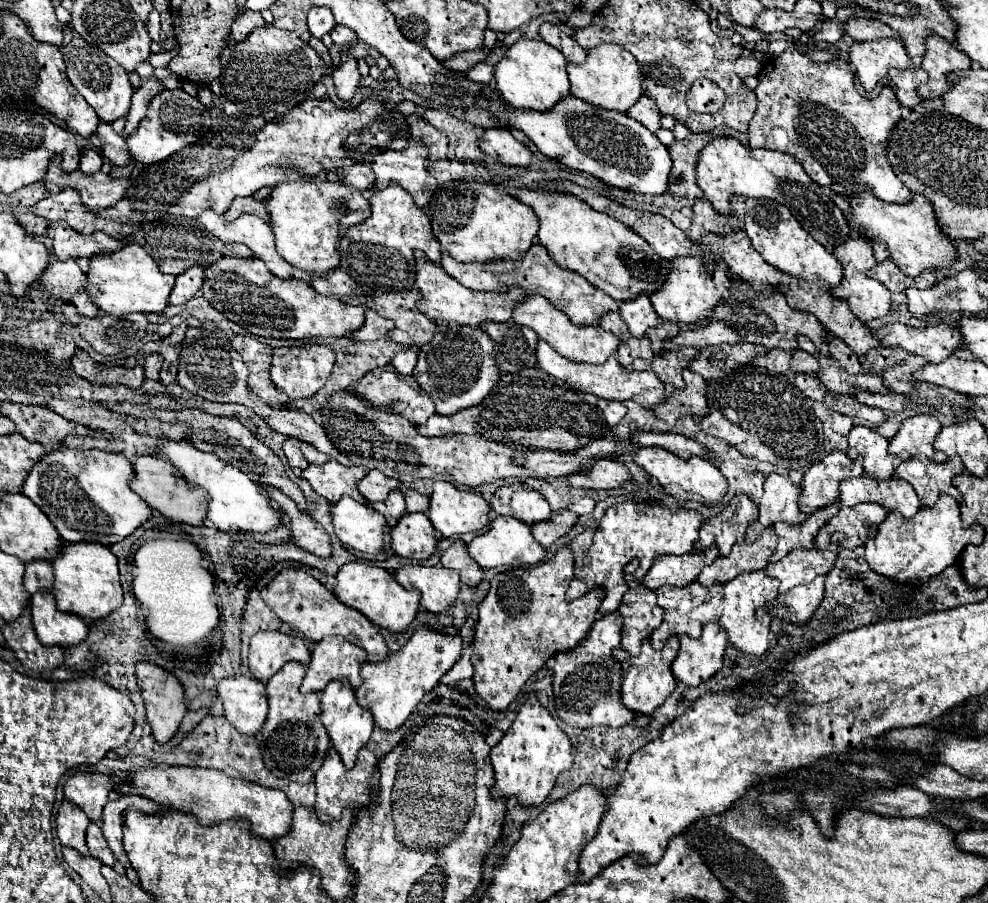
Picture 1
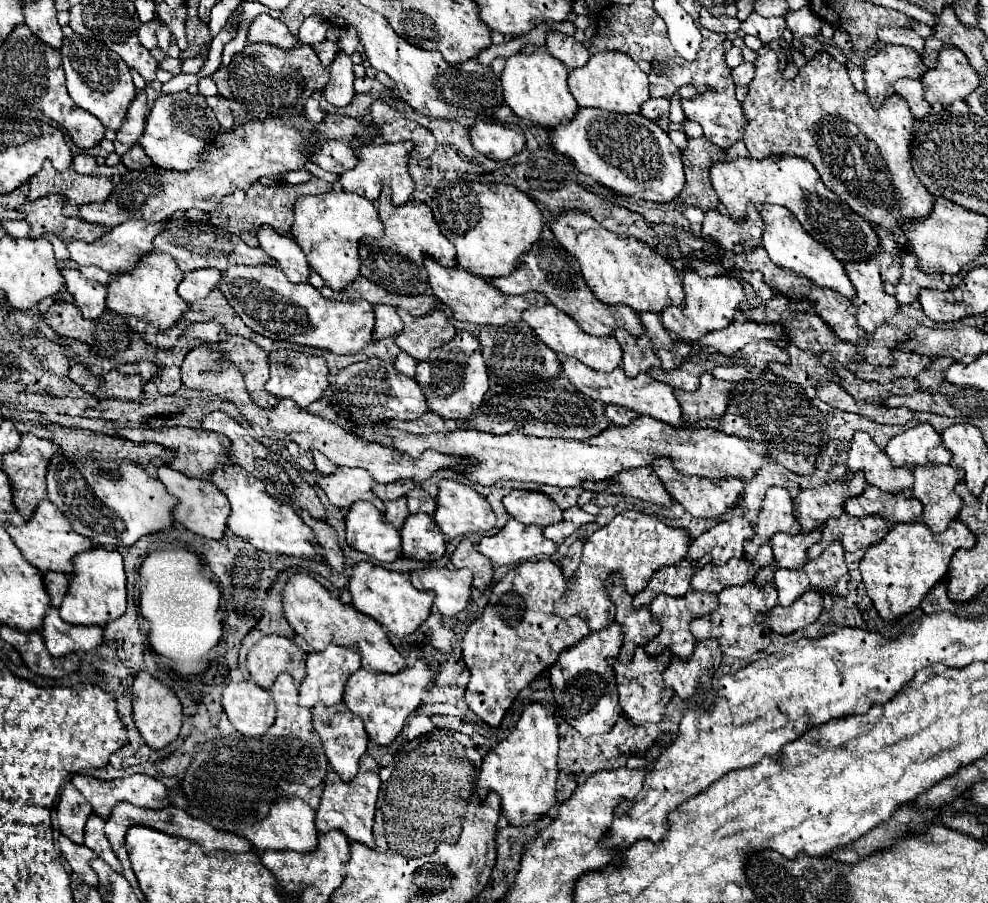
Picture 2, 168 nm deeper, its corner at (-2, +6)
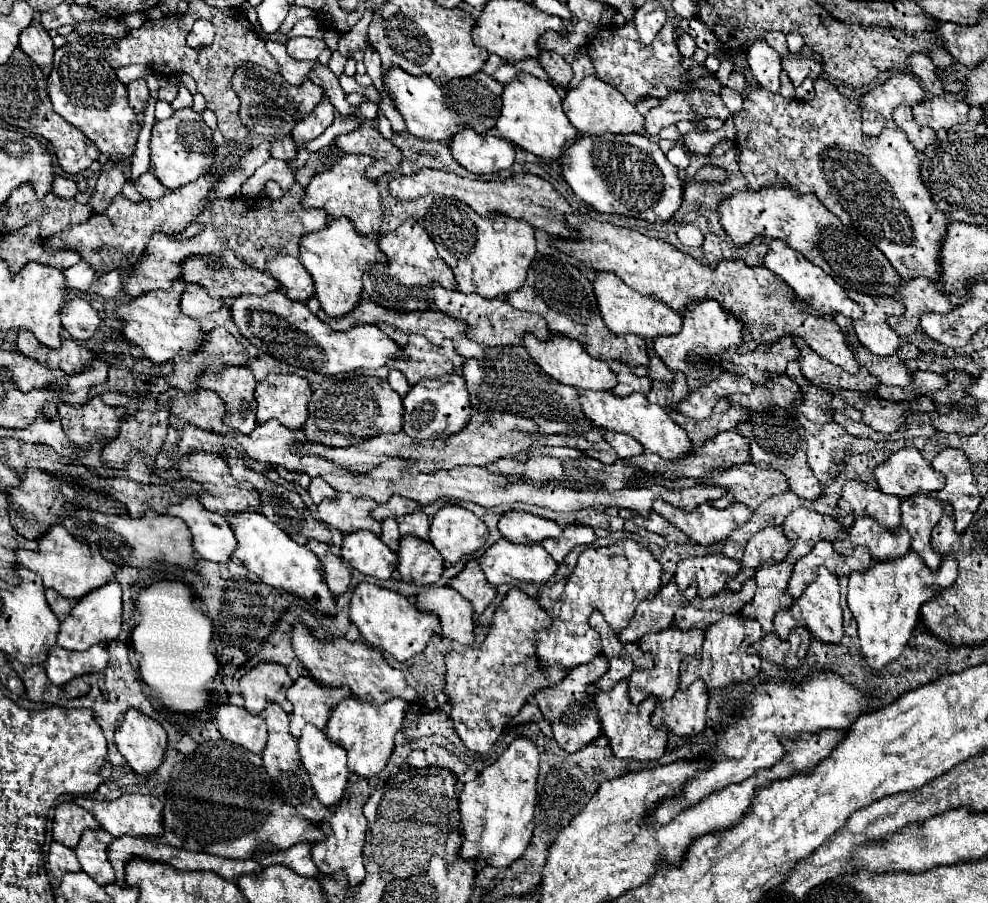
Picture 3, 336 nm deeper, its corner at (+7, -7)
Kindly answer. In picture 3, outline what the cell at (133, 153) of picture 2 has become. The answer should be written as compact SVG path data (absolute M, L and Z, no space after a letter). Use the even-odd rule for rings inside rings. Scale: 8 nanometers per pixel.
M147 171L145 175L141 175L137 181L133 181L133 185L137 187L137 191L145 197L145 199L161 199L161 195L167 193L167 189L161 185L161 181Z

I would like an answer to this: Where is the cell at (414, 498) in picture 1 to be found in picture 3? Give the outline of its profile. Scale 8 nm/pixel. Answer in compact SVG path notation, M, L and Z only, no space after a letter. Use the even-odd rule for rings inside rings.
M421 511L411 513L411 515L403 515L397 519L399 523L399 531L401 535L415 535L421 539L429 539L429 517Z

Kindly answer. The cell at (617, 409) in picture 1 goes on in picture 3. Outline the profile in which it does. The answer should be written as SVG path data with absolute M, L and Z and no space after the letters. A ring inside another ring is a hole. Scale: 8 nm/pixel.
M605 431L605 441L611 443L611 447L615 449L615 453L623 459L627 457L635 457L643 453L643 445L639 441L635 441L633 437L625 435L625 433L613 433L613 431Z

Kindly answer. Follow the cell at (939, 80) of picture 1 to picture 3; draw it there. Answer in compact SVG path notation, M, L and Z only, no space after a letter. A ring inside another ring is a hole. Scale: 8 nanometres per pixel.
M953 93L927 99L917 107L913 107L915 121L921 127L929 127L933 131L953 129L955 125L965 123L967 115L969 115L969 105L957 101Z

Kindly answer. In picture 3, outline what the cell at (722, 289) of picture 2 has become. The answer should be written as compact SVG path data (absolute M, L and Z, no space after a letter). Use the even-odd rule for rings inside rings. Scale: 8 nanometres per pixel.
M705 299L701 303L695 303L683 315L683 329L677 335L657 337L653 343L653 349L671 371L681 371L685 373L685 377L707 381L711 363L715 363L723 351L741 345L741 329L743 329L743 323L737 321L731 313L723 311L717 301Z

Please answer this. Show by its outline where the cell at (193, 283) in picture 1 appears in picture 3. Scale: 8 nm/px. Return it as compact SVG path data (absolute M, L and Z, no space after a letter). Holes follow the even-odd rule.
M189 283L183 293L183 299L181 299L181 311L193 319L203 319L209 313L219 311L223 305L225 305L225 301L213 299L205 291L205 287L201 287L197 283Z

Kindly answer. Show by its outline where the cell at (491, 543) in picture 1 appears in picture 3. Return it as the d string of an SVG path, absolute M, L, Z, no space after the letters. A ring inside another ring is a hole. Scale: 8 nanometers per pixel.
M499 539L493 543L479 559L479 565L485 573L485 579L493 585L499 587L503 583L513 583L513 581L527 581L533 585L543 585L547 583L553 573L557 571L557 563L547 555L547 551L539 543L529 543L529 545L513 545L507 539Z

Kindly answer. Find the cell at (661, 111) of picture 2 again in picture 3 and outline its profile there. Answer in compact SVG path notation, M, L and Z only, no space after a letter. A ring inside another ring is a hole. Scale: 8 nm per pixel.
M689 91L689 93L671 93L661 99L661 103L645 115L645 129L651 135L657 135L663 127L679 121L699 121L705 117L717 117L725 121L729 109L721 103L721 97L711 91Z

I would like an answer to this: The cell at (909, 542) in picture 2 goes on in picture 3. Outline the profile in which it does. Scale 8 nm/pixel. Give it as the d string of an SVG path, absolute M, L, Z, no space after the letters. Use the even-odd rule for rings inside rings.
M915 551L905 553L893 561L877 561L865 573L849 575L847 605L857 621L857 635L861 643L861 655L871 669L881 669L897 659L911 637L911 631L919 623L919 609L929 599L937 597L937 591L949 589L957 579L957 561L943 559L937 571L929 571Z

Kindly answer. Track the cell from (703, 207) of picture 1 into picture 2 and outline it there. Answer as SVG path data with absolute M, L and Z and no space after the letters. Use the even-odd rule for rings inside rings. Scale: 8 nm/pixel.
M750 206L742 222L734 222L720 210L706 210L702 236L710 238L714 246L732 252L744 252L760 246L762 242L762 218L754 206Z

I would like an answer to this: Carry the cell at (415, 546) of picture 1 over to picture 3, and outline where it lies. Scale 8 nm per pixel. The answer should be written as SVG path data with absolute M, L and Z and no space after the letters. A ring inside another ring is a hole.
M413 535L401 539L397 557L399 557L397 571L401 575L401 581L405 583L433 585L439 581L445 569L445 561L435 551L435 547L429 541L423 541Z

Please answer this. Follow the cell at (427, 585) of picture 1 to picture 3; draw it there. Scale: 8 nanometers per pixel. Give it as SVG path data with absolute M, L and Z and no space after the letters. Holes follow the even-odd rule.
M427 587L415 597L415 607L419 611L435 613L441 619L441 631L447 639L461 645L473 645L475 623L473 607L451 587Z

